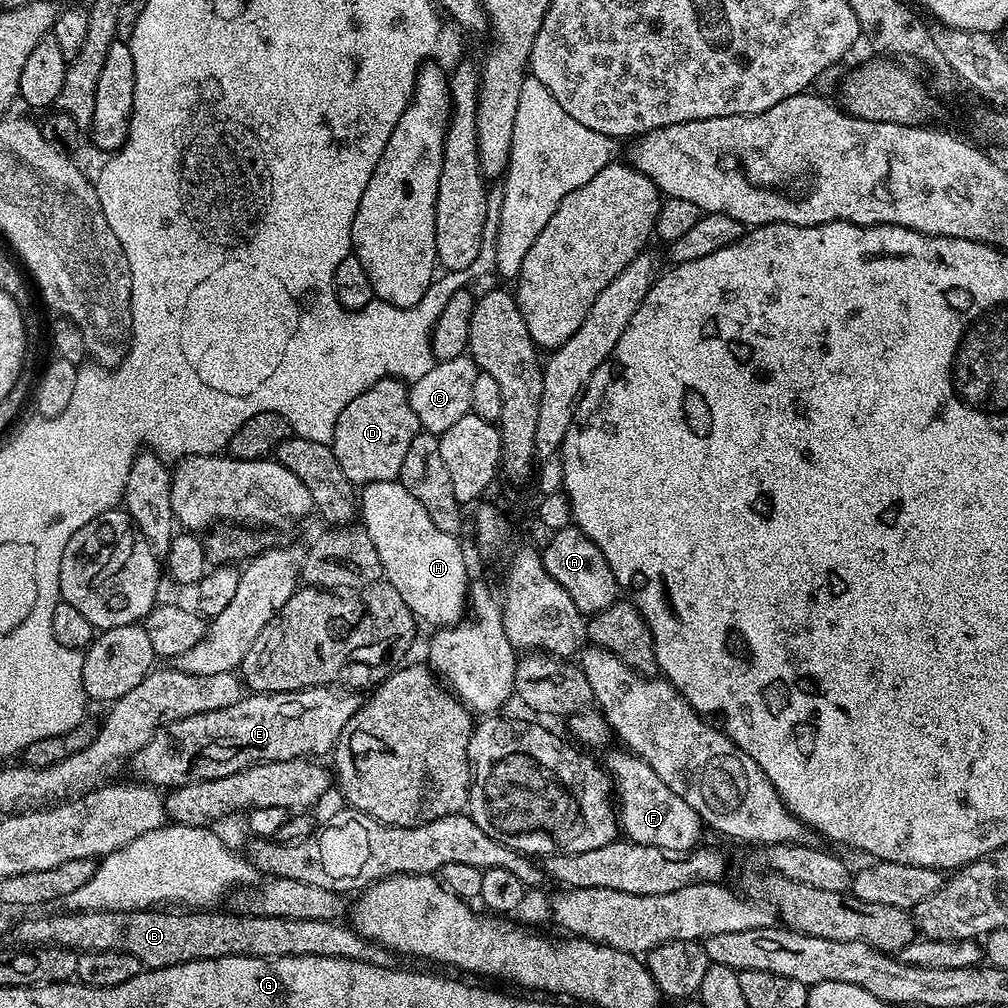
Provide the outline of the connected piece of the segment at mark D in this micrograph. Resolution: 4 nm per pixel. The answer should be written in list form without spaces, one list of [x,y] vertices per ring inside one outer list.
[[[379,380],[370,386],[342,414],[338,414],[338,426],[334,426],[334,438],[332,439],[332,453],[334,458],[342,466],[342,474],[350,478],[353,486],[363,486],[373,484],[374,482],[386,482],[387,480],[396,480],[402,470],[402,462],[406,458],[406,450],[410,450],[410,442],[414,442],[416,435],[422,431],[418,422],[418,414],[410,406],[408,397],[409,385],[402,380]]]

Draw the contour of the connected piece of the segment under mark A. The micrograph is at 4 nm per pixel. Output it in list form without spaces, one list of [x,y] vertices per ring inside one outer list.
[[[569,526],[551,533],[547,537],[548,545],[542,548],[546,574],[570,594],[574,606],[584,613],[585,617],[593,616],[595,612],[606,610],[621,595],[622,589],[614,578],[614,570],[610,570],[610,562],[606,562],[606,554],[586,538],[586,534],[575,526]]]

